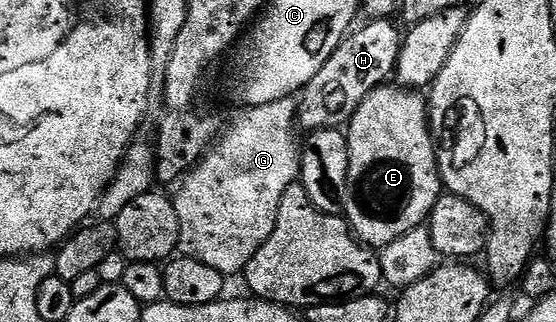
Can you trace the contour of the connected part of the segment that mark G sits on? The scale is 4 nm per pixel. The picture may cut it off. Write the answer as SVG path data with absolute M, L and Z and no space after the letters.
M296 98L248 108L226 133L178 182L173 200L179 224L178 252L231 275L242 274L265 239L273 235L281 195L299 181Z

